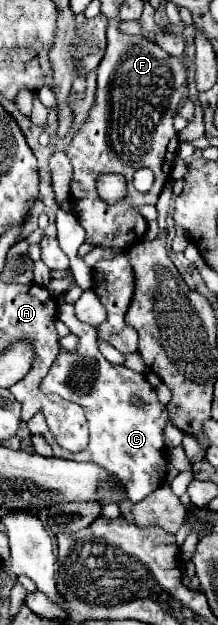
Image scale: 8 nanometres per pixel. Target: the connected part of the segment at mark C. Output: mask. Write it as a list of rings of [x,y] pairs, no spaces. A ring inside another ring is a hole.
[[[71,303],[59,309],[59,319],[71,329],[71,333],[79,337],[79,349],[75,353],[61,353],[55,359],[47,377],[41,381],[41,391],[57,393],[67,401],[79,403],[85,409],[89,421],[91,441],[89,447],[81,453],[61,449],[47,427],[43,413],[37,413],[31,421],[27,421],[27,427],[33,435],[43,435],[47,439],[47,443],[53,447],[55,457],[89,461],[109,471],[113,477],[119,477],[119,481],[123,481],[123,485],[127,487],[127,497],[133,503],[139,503],[165,481],[167,447],[163,443],[163,427],[167,421],[167,409],[157,401],[155,389],[147,383],[145,375],[135,373],[125,365],[113,365],[99,353],[97,329],[79,321]],[[137,393],[145,401],[143,407],[135,407],[131,403],[131,397]]]

